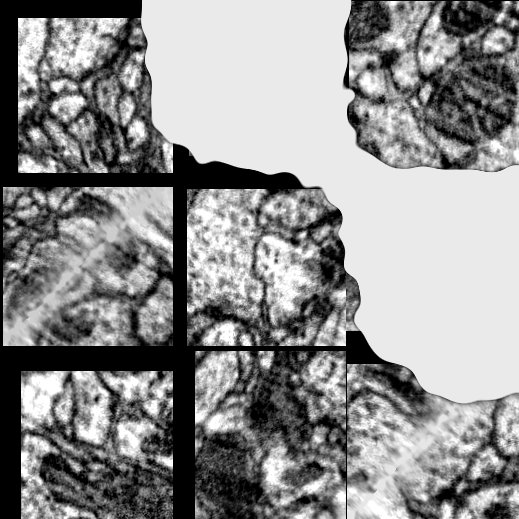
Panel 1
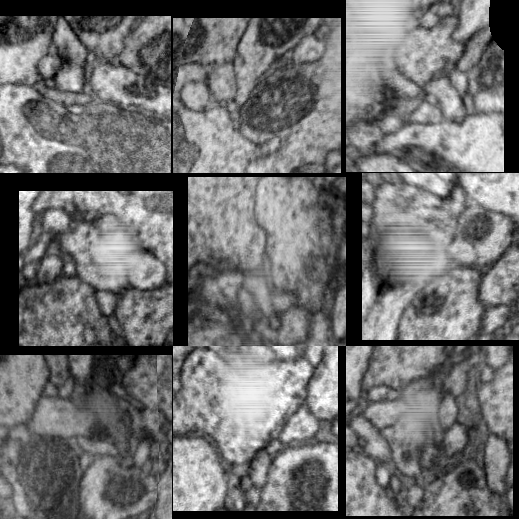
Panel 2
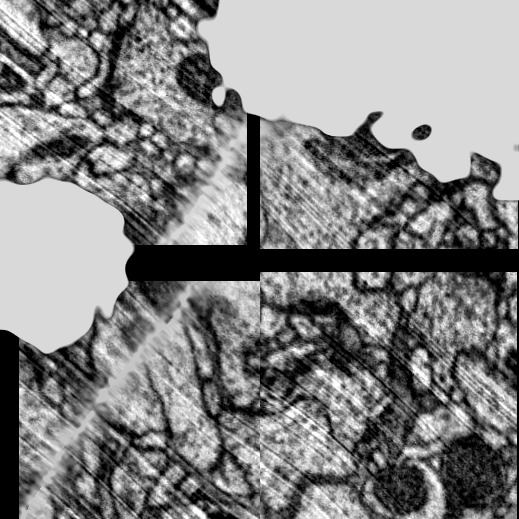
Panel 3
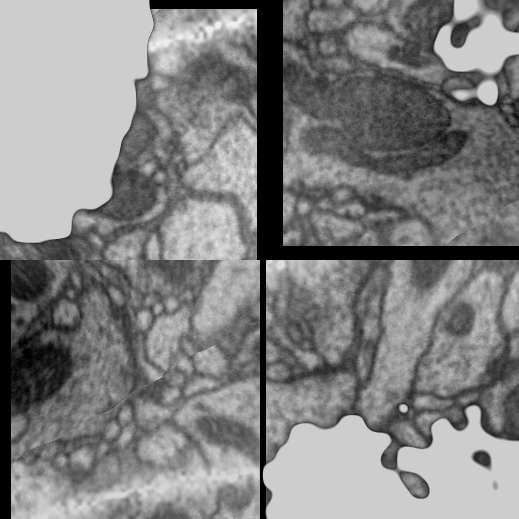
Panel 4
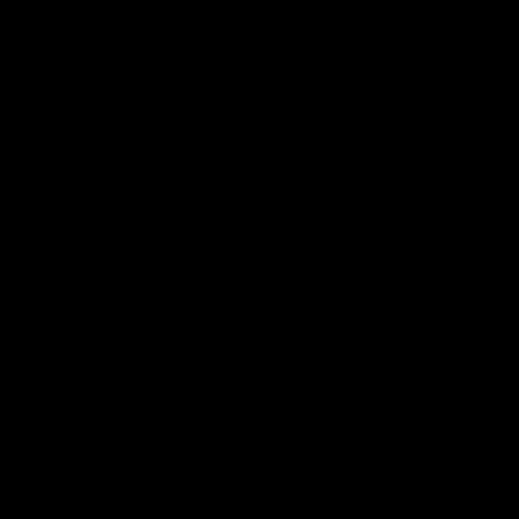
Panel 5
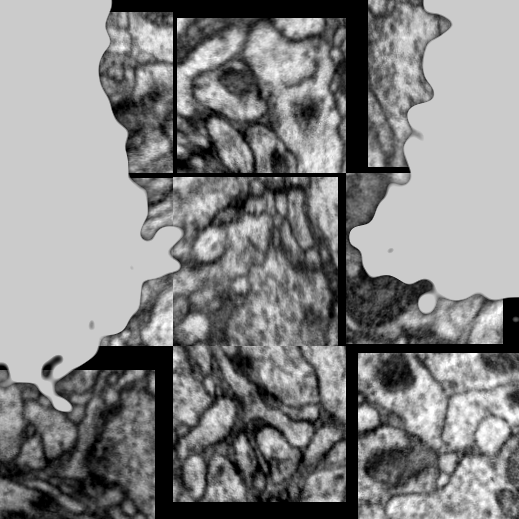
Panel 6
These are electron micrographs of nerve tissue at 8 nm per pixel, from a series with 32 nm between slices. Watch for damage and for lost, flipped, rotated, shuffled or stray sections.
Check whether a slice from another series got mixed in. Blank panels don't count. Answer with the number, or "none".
none

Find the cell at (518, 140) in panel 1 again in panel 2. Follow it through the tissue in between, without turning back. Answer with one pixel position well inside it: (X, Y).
(317, 106)

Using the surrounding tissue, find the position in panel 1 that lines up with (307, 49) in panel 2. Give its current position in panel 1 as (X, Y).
(496, 41)

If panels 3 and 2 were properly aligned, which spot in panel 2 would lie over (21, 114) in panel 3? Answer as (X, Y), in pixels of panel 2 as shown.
(483, 123)

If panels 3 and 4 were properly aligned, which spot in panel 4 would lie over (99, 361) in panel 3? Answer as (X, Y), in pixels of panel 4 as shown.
(498, 346)

